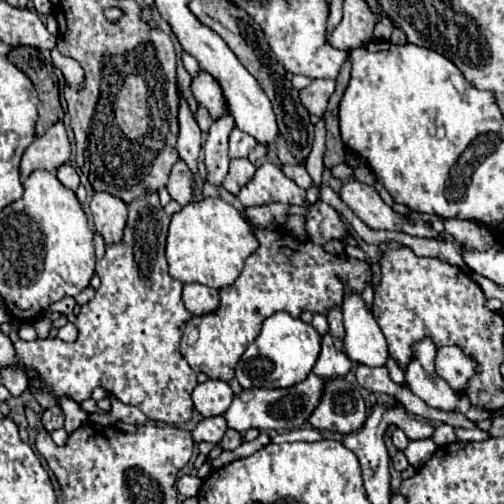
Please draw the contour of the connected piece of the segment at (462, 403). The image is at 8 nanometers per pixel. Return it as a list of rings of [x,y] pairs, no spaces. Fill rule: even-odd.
[[[420,341],[414,349],[414,361],[406,369],[408,389],[418,395],[428,407],[442,411],[458,411],[466,413],[470,409],[470,401],[466,397],[456,395],[450,385],[436,373],[434,365],[436,349],[432,341]]]

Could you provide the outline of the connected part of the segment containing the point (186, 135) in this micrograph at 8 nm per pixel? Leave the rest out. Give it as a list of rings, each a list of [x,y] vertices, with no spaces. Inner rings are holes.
[[[180,101],[178,121],[180,121],[180,135],[178,135],[176,149],[180,153],[180,159],[192,171],[192,177],[194,177],[192,203],[196,203],[202,199],[202,185],[204,185],[204,179],[200,177],[200,171],[198,171],[198,153],[200,153],[200,145],[202,145],[202,131],[198,129],[198,123],[194,121],[186,101]]]

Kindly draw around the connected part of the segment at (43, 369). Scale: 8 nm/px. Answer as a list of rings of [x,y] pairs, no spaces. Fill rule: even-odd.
[[[148,191],[142,197],[136,197],[128,203],[128,221],[124,229],[124,237],[120,243],[112,243],[106,247],[102,259],[96,261],[96,273],[102,281],[96,297],[82,305],[80,315],[76,317],[78,339],[74,343],[64,343],[60,339],[36,339],[36,341],[14,341],[16,359],[22,369],[38,373],[42,387],[30,385],[30,393],[42,405],[42,409],[50,409],[56,405],[58,397],[70,397],[76,403],[82,403],[92,397],[92,391],[100,385],[118,397],[126,405],[138,407],[148,419],[180,425],[190,419],[192,391],[198,385],[196,373],[184,361],[178,351],[178,343],[182,337],[182,329],[186,327],[192,313],[182,303],[182,283],[168,275],[166,261],[166,233],[168,233],[170,217],[160,205],[158,191]]]

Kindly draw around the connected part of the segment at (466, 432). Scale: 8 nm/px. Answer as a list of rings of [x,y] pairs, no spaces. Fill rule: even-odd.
[[[458,427],[456,429],[456,439],[458,441],[484,441],[488,439],[488,431],[480,431],[480,429],[462,429]]]

